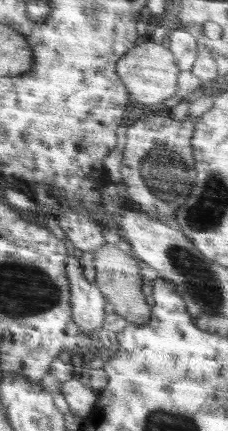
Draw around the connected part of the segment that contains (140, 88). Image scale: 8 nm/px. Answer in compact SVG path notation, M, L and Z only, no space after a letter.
M150 39L139 46L135 46L117 61L115 72L123 84L127 85L132 98L139 107L163 103L165 99L176 95L177 75L179 75L180 69L177 67L175 58L166 43L159 44Z

